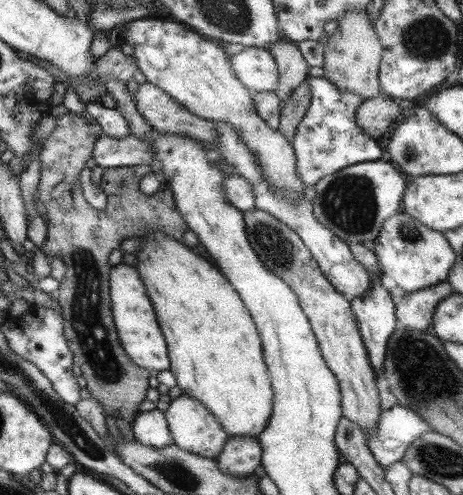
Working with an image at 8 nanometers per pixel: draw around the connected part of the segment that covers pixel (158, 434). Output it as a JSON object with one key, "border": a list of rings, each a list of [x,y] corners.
{"border":[[[158,408],[139,411],[131,424],[134,438],[142,444],[160,448],[174,443],[164,411]]]}

